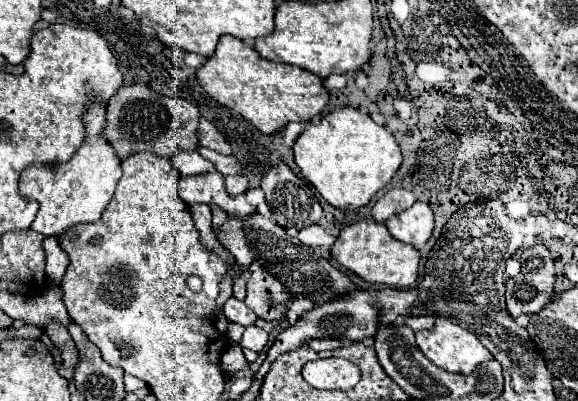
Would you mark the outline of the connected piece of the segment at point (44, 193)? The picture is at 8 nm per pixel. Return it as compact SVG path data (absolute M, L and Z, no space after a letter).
M92 97L92 107L82 117L86 129L84 143L70 161L52 163L52 165L32 163L22 171L20 193L40 203L40 211L32 223L34 231L46 237L50 235L56 237L64 233L68 227L74 227L76 223L98 221L102 211L110 203L118 179L122 177L122 167L120 167L122 161L118 159L114 147L102 137L102 131L106 127L106 107L108 101L96 103L96 97Z

